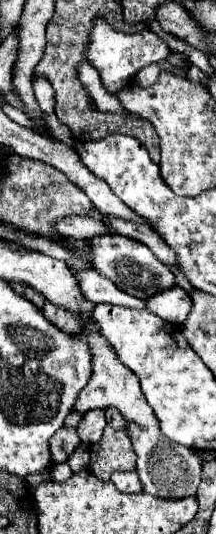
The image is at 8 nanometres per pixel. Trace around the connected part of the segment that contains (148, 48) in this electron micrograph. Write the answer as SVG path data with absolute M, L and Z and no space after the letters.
M105 17L93 19L93 27L85 43L85 59L99 71L101 81L109 93L117 93L127 83L131 83L133 77L139 73L139 69L143 69L143 65L165 61L169 55L171 55L171 49L151 29L143 29L139 33L121 33L113 29L113 25Z

